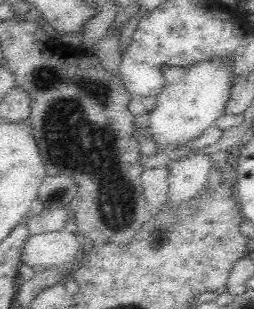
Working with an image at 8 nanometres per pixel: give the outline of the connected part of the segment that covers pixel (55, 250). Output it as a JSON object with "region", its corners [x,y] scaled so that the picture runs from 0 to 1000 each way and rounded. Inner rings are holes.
{"region":[[[240,748],[114,761],[79,822],[79,848],[114,864],[189,871],[260,858],[315,819],[311,764]]]}

